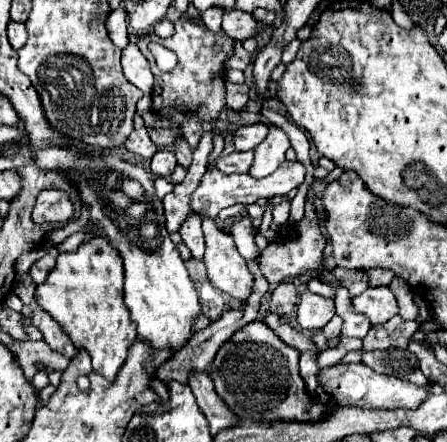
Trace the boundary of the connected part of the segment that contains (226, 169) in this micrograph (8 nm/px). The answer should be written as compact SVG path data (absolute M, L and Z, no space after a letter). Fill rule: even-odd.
M235 151L235 153L229 153L227 157L219 157L215 161L215 167L227 175L247 173L251 167L251 159L253 159L253 151Z

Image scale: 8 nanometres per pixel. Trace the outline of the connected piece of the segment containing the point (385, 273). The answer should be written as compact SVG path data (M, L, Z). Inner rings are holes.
M375 268L365 271L369 275L369 286L388 286L388 280L393 279L394 273L385 268Z

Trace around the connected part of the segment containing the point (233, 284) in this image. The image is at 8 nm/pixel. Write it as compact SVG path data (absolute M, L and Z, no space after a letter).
M203 217L203 233L207 243L205 267L211 285L239 301L247 299L253 289L253 275L249 273L245 259L239 255L233 237L209 217Z

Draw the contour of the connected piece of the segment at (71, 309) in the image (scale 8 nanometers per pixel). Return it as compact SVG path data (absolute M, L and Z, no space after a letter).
M103 237L85 241L75 253L59 253L55 269L49 273L47 281L37 287L35 301L59 323L61 331L77 349L85 349L91 355L93 371L101 373L109 381L115 381L119 369L127 359L129 347L137 339L137 325L131 321L129 309L123 303L123 261L119 261L119 253L115 253L115 249L111 249L111 245L103 241Z

